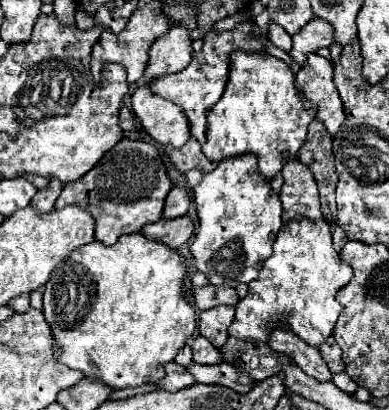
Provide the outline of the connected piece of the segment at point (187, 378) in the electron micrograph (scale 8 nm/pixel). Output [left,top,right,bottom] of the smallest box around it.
[154,362,196,392]

